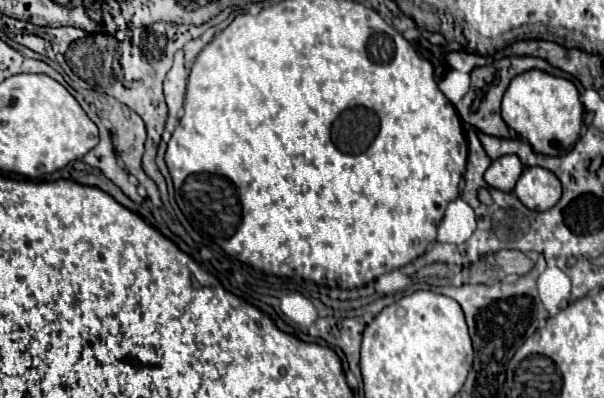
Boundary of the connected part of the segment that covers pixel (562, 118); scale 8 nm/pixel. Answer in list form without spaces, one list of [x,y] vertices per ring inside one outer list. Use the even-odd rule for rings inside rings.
[[[529,69],[517,75],[505,95],[501,105],[503,121],[525,139],[535,153],[541,155],[565,155],[573,149],[579,139],[579,131],[583,125],[583,103],[579,101],[579,91],[573,81],[565,77],[555,77],[539,69]]]

